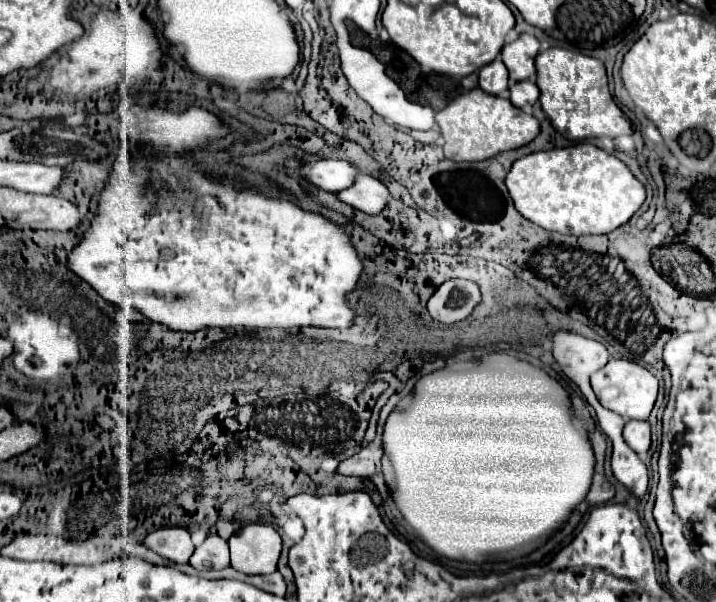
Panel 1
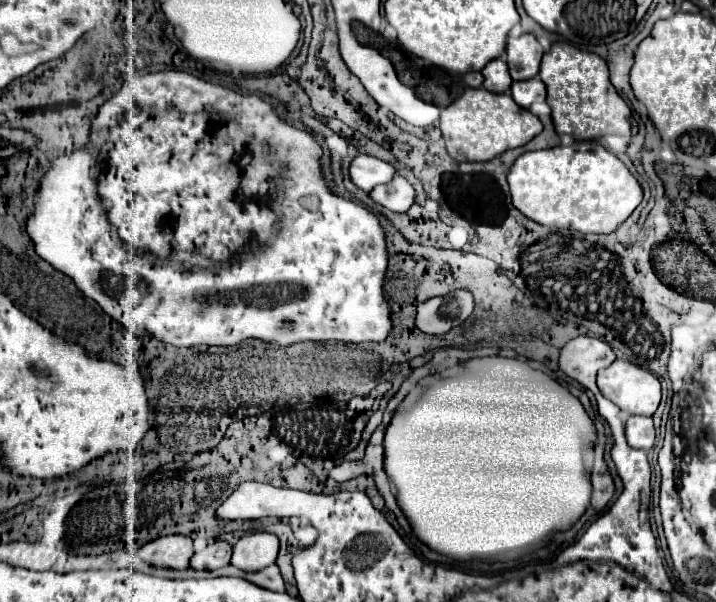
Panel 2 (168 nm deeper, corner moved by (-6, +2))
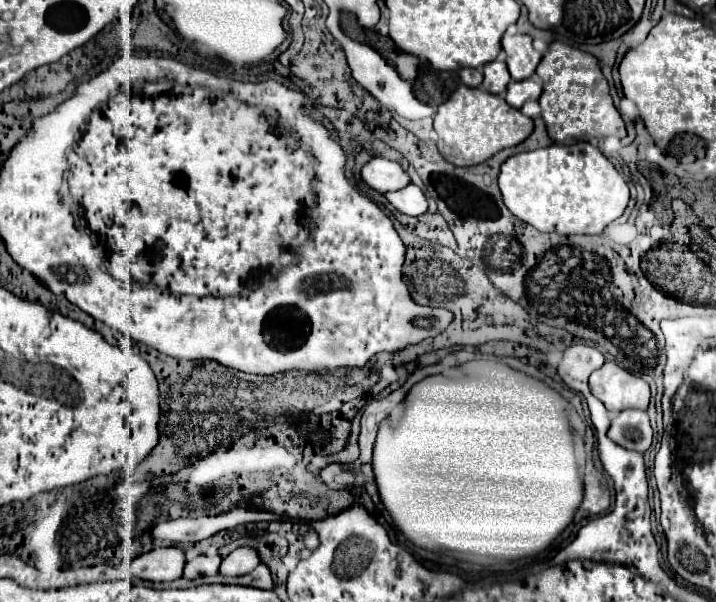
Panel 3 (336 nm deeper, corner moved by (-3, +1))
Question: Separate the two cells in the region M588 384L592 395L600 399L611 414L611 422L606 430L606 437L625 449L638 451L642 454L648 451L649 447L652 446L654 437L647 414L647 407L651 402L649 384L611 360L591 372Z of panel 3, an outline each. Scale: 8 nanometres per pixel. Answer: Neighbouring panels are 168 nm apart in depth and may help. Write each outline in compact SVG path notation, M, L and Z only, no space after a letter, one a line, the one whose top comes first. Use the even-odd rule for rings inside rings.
M611 360L591 372L588 384L611 415L630 408L647 410L651 402L649 384Z
M630 408L611 415L606 437L625 449L644 454L654 437L647 413L647 410Z

